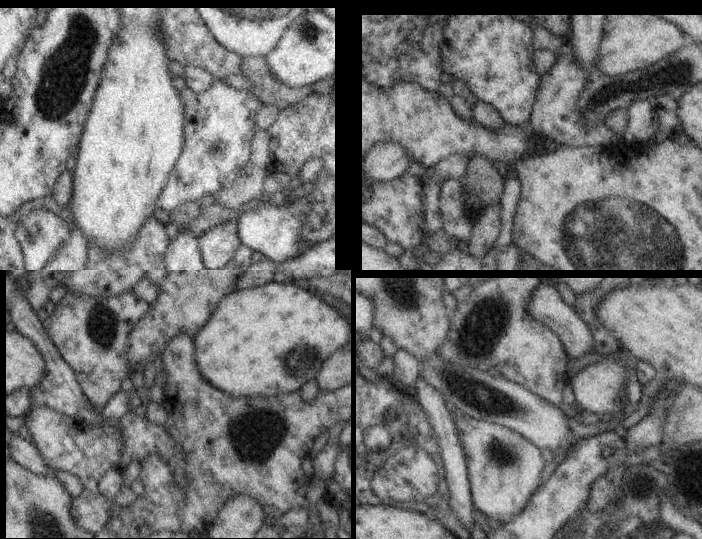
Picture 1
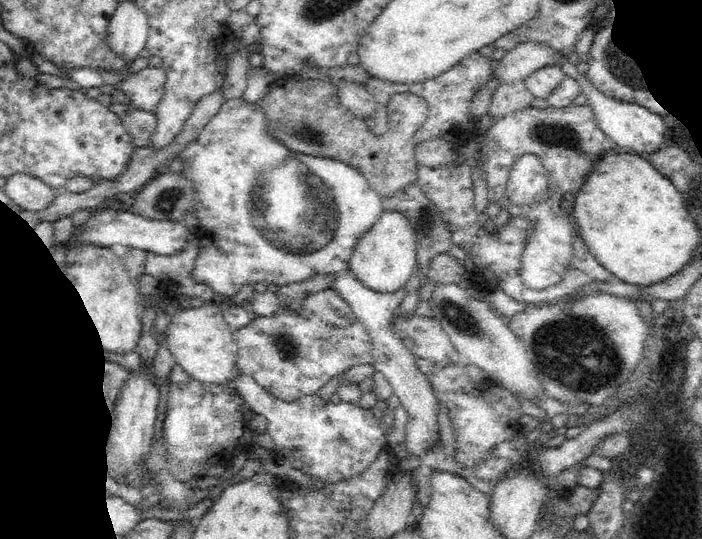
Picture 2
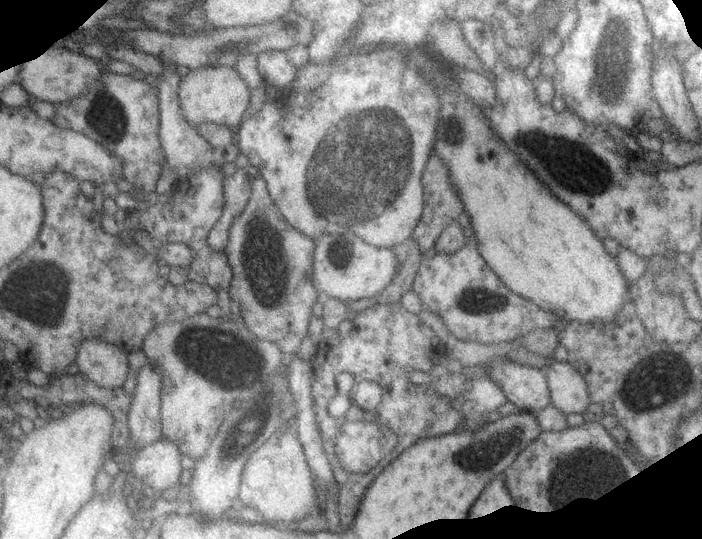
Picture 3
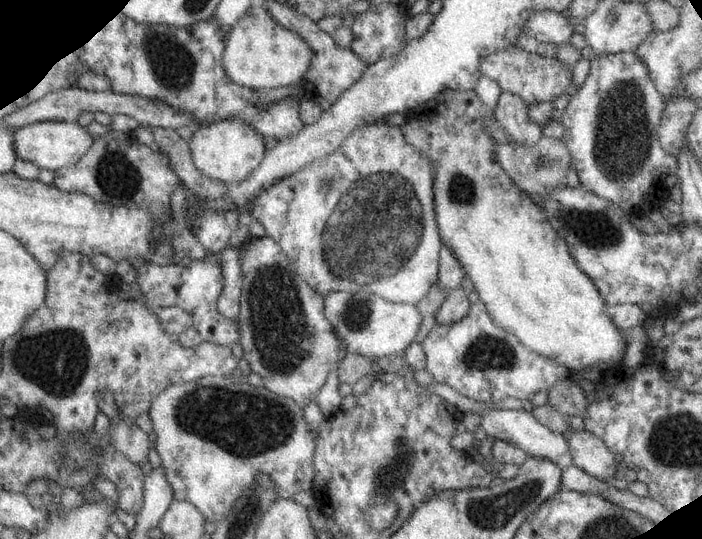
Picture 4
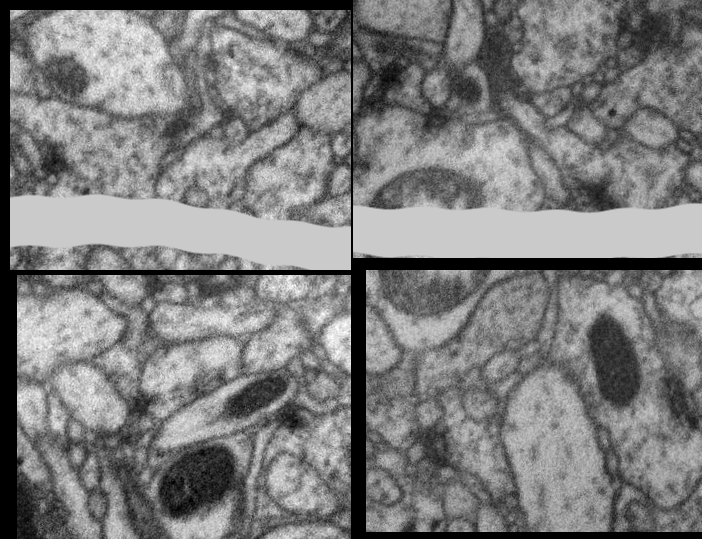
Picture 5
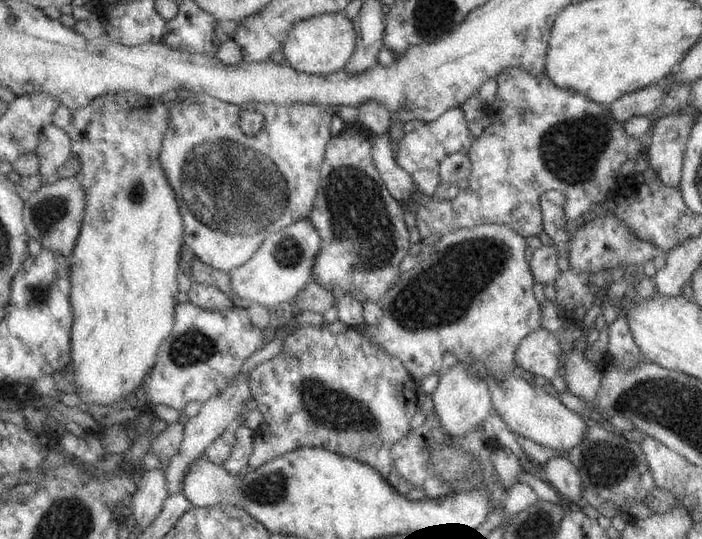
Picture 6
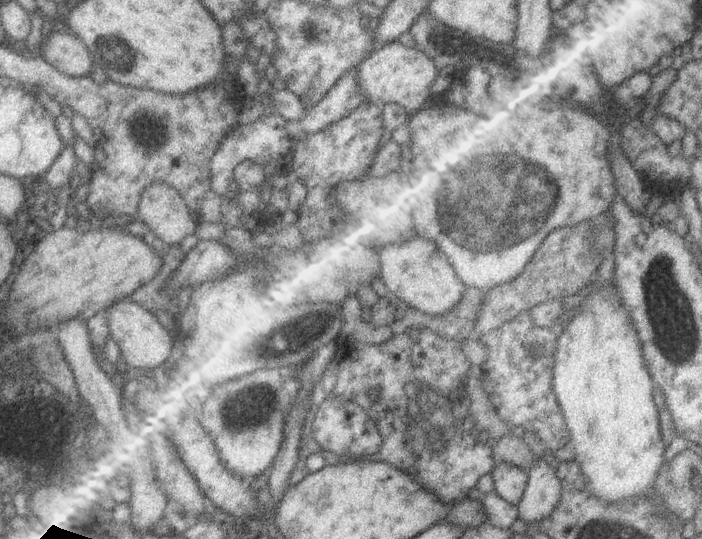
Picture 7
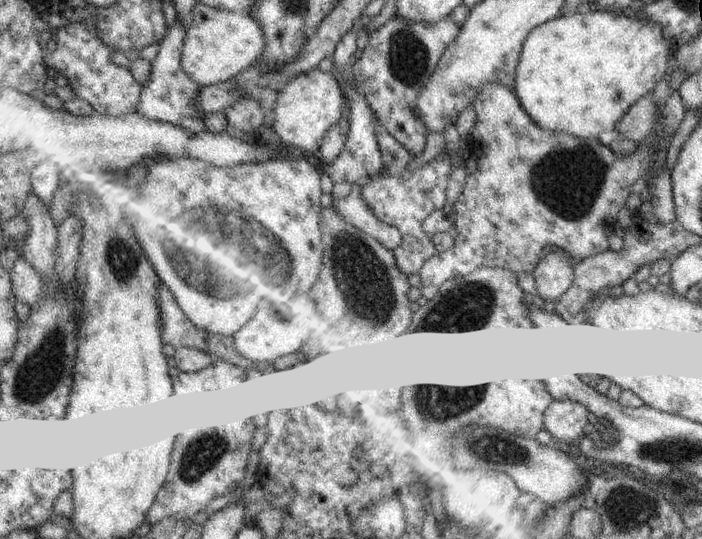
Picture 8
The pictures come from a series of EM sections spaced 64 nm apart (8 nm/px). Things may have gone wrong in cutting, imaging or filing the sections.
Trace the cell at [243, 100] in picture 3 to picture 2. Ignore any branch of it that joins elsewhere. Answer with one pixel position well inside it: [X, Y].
[199, 338]

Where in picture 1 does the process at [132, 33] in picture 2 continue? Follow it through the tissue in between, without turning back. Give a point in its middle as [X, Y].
[385, 161]

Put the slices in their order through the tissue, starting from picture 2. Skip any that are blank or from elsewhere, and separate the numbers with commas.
2, 5, 7, 1, 3, 8, 4, 6

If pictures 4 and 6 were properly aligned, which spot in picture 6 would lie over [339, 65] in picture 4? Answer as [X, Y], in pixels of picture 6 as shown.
[184, 26]

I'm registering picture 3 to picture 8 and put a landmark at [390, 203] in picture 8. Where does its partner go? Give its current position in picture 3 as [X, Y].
[198, 211]

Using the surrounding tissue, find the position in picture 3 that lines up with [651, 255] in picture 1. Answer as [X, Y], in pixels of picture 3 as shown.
[338, 190]

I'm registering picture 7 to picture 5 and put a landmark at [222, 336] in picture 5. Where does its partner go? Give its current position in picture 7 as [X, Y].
[267, 276]

